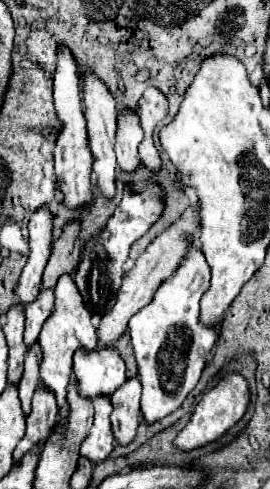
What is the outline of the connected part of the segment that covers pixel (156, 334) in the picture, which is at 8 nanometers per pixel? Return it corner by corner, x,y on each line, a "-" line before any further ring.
189,246
187,256
181,260
175,274
165,280
151,304
141,308
129,320
129,334
135,348
139,378
143,386
141,416
147,424
153,424
173,414
187,394
197,386
205,368
203,354
217,342
215,328
199,326
199,300
209,286
209,266
203,252

